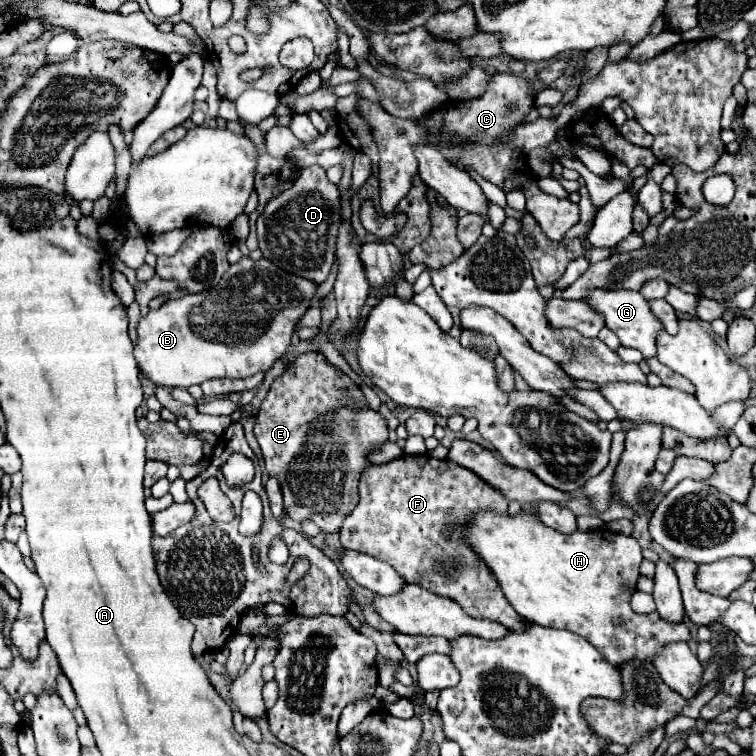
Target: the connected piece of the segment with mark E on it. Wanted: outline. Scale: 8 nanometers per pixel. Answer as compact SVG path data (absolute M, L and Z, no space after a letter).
M307 352L299 354L271 384L255 416L255 436L269 476L281 484L287 516L293 520L311 518L321 532L339 532L341 522L359 502L359 476L371 464L367 452L379 448L387 440L389 430L385 418L369 408L361 388L343 370L333 366L321 352Z

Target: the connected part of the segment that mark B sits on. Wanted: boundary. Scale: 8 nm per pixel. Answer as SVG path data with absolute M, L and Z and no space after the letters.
M243 256L223 274L217 286L199 294L181 296L179 300L169 300L159 310L149 310L147 316L139 318L137 344L135 344L135 360L139 364L139 370L155 386L169 386L169 388L173 386L189 388L191 384L201 384L211 378L225 378L225 376L247 378L257 372L267 372L273 366L273 362L287 352L293 328L303 318L315 288L317 284L311 284L309 280L303 280L295 274L277 268L267 258L253 262L251 258Z

